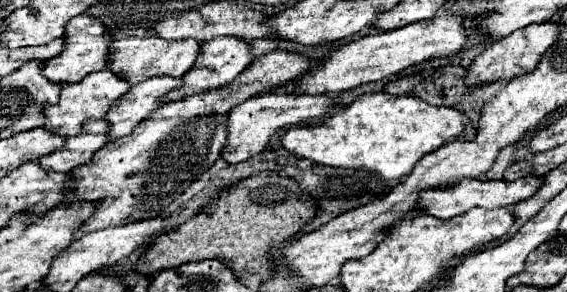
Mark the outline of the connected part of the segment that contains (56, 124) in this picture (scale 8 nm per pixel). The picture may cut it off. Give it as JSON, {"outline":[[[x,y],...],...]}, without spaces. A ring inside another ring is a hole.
{"outline":[[[109,69],[99,71],[99,73],[91,73],[87,77],[83,77],[81,83],[73,83],[73,85],[63,85],[59,101],[55,105],[45,103],[41,107],[47,123],[43,125],[49,133],[61,135],[61,137],[71,137],[75,133],[79,133],[79,127],[83,125],[85,119],[103,119],[107,109],[111,107],[111,103],[115,99],[119,99],[123,93],[127,93],[131,87],[131,83],[119,79],[117,75],[113,75]]]}

